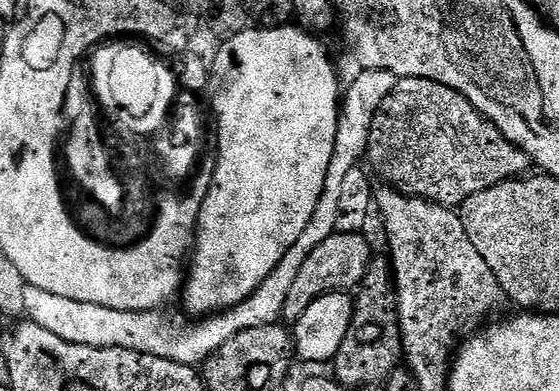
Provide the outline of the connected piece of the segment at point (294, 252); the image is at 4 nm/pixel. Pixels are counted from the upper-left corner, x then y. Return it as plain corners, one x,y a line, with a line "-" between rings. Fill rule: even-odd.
390,70
357,71
352,81
347,81
342,92
340,121
338,134
334,142
334,154
330,158
330,166
326,170
326,186
322,186
322,198
318,198
318,206
314,210
314,218
302,236
298,238
290,250
272,273
248,298
238,302
232,308
223,309
207,318
197,319
189,328
175,328
163,315
163,311
155,312
123,312
110,310
106,306
94,306
90,302
74,302
74,298
61,298
58,294
50,294
47,290
25,287
24,312
27,319
32,320
42,330
50,330
50,334
58,334
58,338
66,338
66,342
74,342
82,346
98,346
99,348
121,348
122,350
138,350
142,354
154,354
158,358
166,358
179,364
203,365
204,361
221,348
234,334
242,334
242,330
254,330
254,326
275,324
284,313
287,295
302,262
314,250
314,246
322,246
326,238
336,233
338,201
341,196
342,182
346,174
354,170
365,159
368,150
368,134
370,122
382,104
382,98
394,90
397,77

